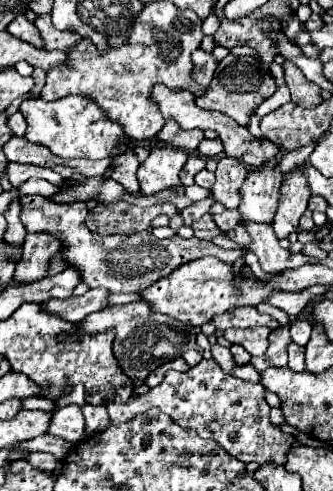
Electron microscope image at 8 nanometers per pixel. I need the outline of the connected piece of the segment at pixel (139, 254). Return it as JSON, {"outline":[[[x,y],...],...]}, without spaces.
{"outline":[[[39,195],[21,197],[21,223],[27,233],[47,233],[61,241],[61,255],[67,267],[79,271],[79,277],[89,287],[105,287],[111,293],[137,293],[149,287],[153,281],[169,275],[181,263],[193,261],[197,257],[215,255],[223,263],[233,263],[243,251],[241,249],[221,249],[211,241],[201,241],[197,237],[183,239],[173,235],[171,239],[157,239],[149,231],[133,235],[99,235],[87,229],[85,218],[88,209],[85,203],[53,203]]]}

